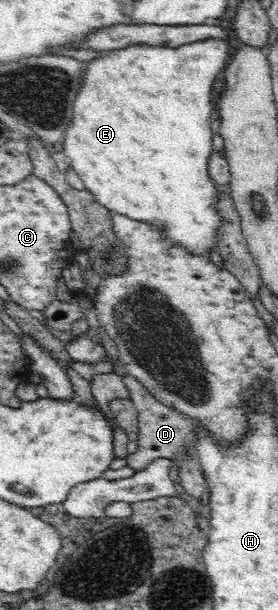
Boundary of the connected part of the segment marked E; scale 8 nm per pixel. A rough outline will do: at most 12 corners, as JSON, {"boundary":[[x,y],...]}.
{"boundary":[[188,45],[87,62],[63,154],[108,210],[217,248],[212,86]]}

